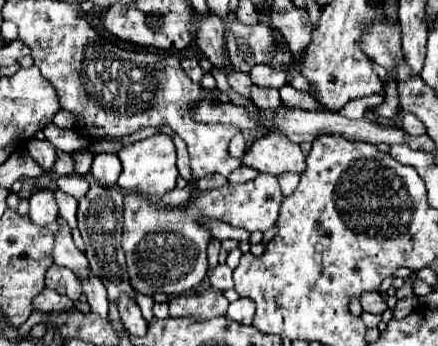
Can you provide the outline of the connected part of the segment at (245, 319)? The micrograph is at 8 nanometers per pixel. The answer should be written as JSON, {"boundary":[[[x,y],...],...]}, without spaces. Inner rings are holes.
{"boundary":[[[237,299],[227,309],[227,317],[241,323],[241,325],[251,325],[253,315],[255,315],[255,307],[253,307],[251,299]]]}

